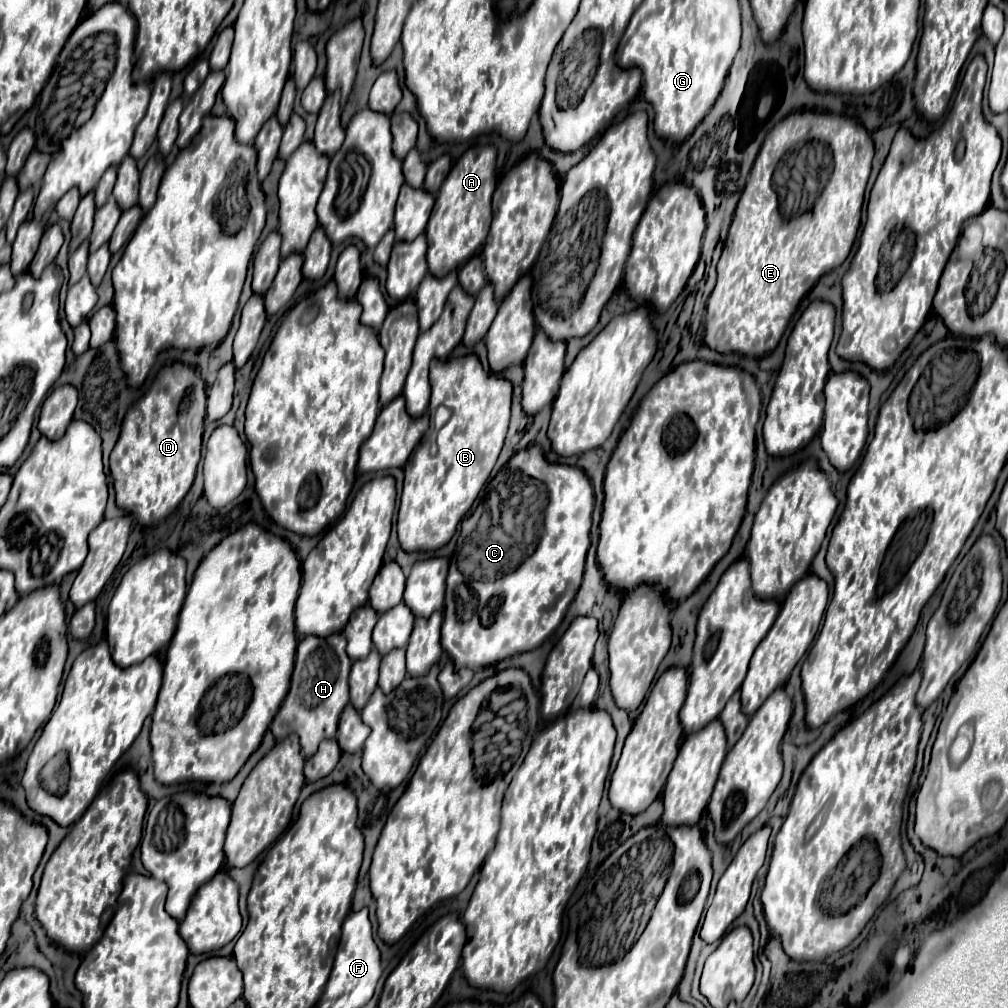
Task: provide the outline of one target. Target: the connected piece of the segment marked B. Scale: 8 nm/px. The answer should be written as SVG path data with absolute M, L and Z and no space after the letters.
M474 353L446 361L432 359L430 385L430 411L434 405L446 405L452 409L452 417L438 433L438 455L430 457L426 443L420 443L404 465L404 489L396 521L398 541L404 551L432 551L450 541L484 487L504 445L510 421L512 383L488 375Z

